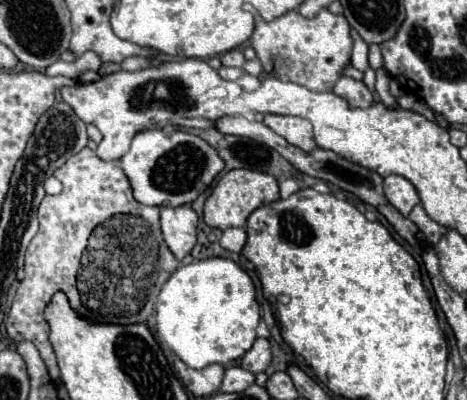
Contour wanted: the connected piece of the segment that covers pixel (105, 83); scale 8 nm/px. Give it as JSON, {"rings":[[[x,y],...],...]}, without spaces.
{"rings":[[[172,59],[164,61],[162,67],[148,67],[136,73],[118,71],[104,75],[94,83],[80,83],[76,87],[62,87],[62,99],[74,109],[84,121],[100,129],[104,139],[96,153],[104,161],[120,159],[132,137],[144,129],[162,129],[164,125],[174,127],[214,127],[214,121],[228,113],[222,109],[222,99],[236,99],[242,89],[234,81],[224,81],[218,73],[202,59]]]}

